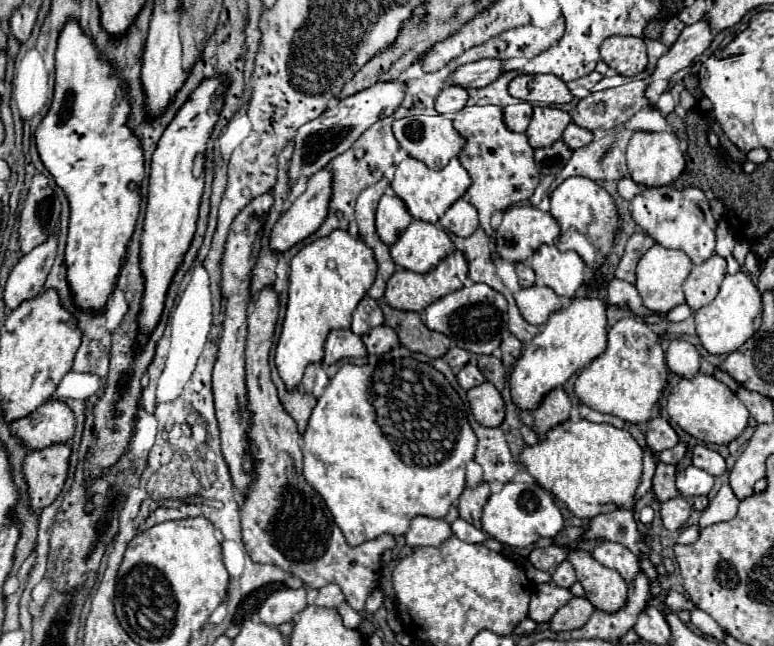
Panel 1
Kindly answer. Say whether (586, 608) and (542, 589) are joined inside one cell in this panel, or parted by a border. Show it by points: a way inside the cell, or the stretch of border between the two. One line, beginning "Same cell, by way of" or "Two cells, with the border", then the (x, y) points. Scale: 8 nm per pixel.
Two cells, with the border (548, 624), (555, 615), (555, 612), (567, 604), (574, 596)

